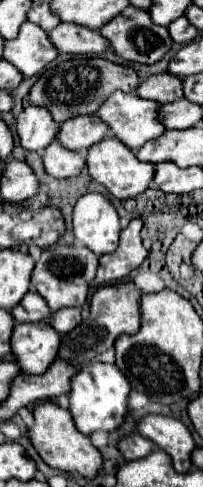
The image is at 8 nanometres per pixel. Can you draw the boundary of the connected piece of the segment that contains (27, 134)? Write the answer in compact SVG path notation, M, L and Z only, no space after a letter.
M28 105L18 115L16 133L20 137L20 143L28 151L42 153L46 145L50 145L58 135L60 123L54 121L52 113L38 105Z

